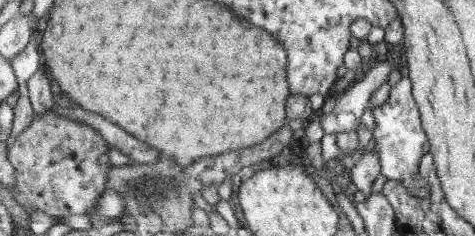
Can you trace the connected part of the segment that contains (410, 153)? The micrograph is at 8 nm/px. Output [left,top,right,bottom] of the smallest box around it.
[372,77,431,198]

